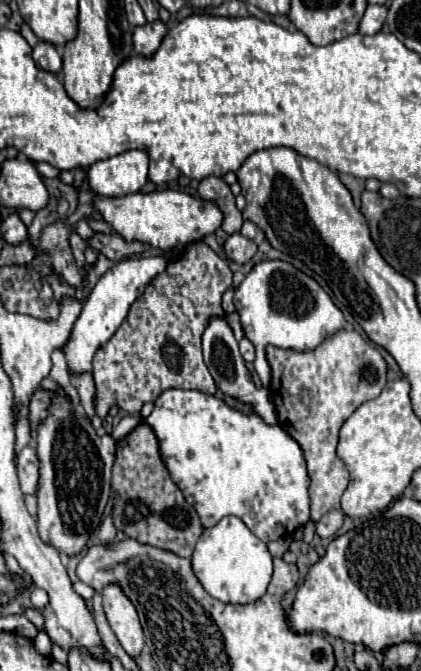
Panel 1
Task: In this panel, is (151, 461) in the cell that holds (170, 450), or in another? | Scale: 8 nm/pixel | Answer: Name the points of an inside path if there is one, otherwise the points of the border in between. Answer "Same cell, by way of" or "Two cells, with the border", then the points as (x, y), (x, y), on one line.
Two cells, with the border (144, 421), (152, 427), (158, 438), (160, 455), (164, 465), (166, 465), (170, 472), (172, 481), (180, 488), (186, 501), (196, 509), (202, 524)

